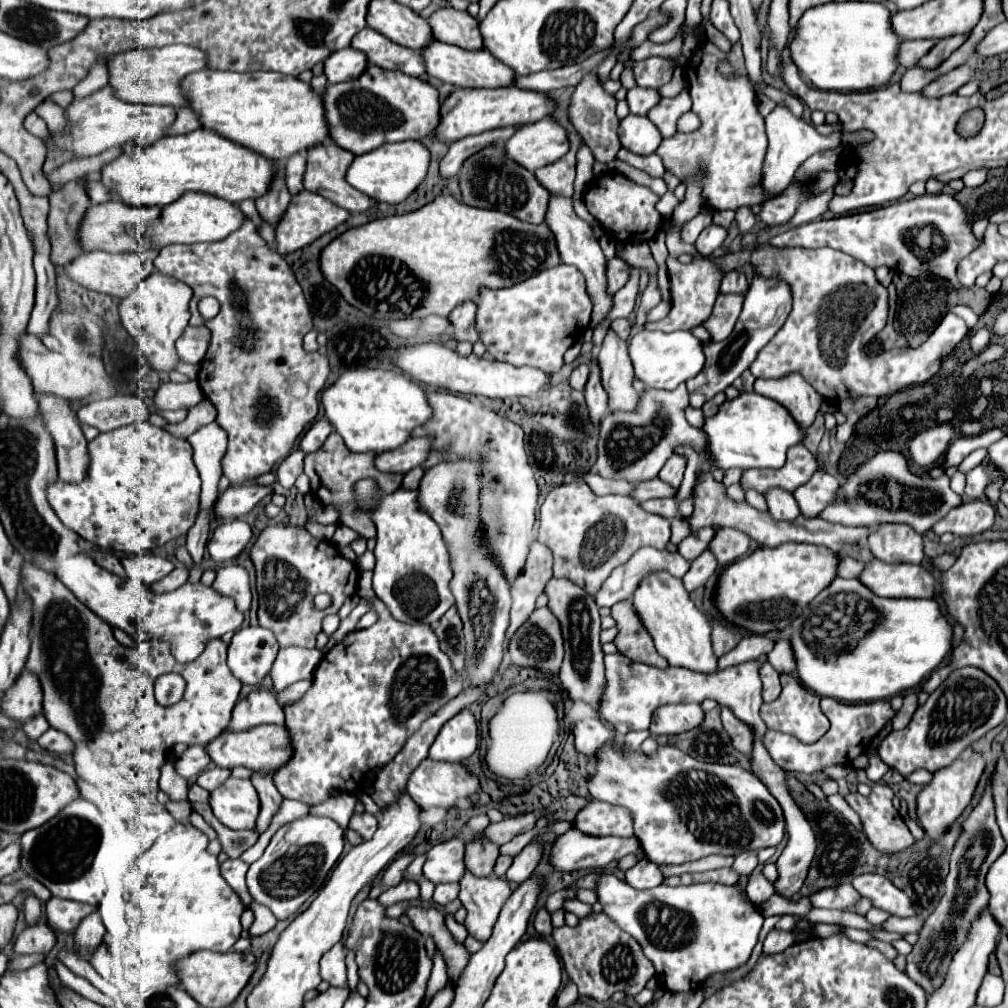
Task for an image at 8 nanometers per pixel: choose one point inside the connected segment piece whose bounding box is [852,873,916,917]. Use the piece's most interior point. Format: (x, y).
(885, 896)

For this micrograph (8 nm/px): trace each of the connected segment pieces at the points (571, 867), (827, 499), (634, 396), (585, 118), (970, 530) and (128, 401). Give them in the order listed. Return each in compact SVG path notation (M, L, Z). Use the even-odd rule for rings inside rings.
M572 827L560 835L550 849L550 865L556 871L578 871L606 867L638 847L638 841L622 837L592 837Z
M816 471L804 487L796 489L794 499L798 501L802 515L814 519L820 515L820 511L834 503L834 499L838 497L838 489L840 489L838 479L834 479L826 471Z
M610 327L598 353L598 365L602 371L602 385L608 393L608 413L634 411L640 395L634 391L634 369L628 357L628 343L622 341Z
M596 73L586 75L576 85L576 89L574 89L572 97L570 97L568 121L578 131L578 135L584 139L584 143L592 149L594 157L600 163L612 161L616 157L618 149L620 149L620 141L618 141L618 117L616 117L614 109L616 109L616 99L602 89L600 81L596 79Z
M964 501L960 507L954 507L944 519L940 519L932 529L936 531L936 535L942 535L946 531L950 531L956 537L968 537L968 535L978 535L988 531L994 525L994 507L988 501Z
M114 395L88 403L78 411L78 421L92 425L98 431L112 431L122 425L148 421L148 417L146 405L136 395Z

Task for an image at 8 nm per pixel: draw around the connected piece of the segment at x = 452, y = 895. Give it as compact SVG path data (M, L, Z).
M442 883L442 885L436 885L432 899L440 905L446 905L458 897L458 891L460 891L458 883Z

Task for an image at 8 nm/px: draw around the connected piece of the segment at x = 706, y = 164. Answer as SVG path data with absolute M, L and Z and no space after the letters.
M708 41L702 43L700 49L696 49L692 59L688 61L686 81L690 85L690 95L694 101L692 111L700 117L700 127L688 135L674 135L670 139L664 139L656 151L664 161L664 169L676 175L680 183L686 183L688 179L692 179L700 169L704 171L702 199L704 199L704 205L708 205L712 211L738 209L742 205L760 205L764 199L768 199L768 195L764 195L764 189L762 189L762 163L764 163L764 151L768 147L768 141L764 133L764 117L758 111L756 91L746 79L722 77L716 69L720 59L728 59L732 65L744 65L740 43L736 43L730 53L722 53L716 45Z

